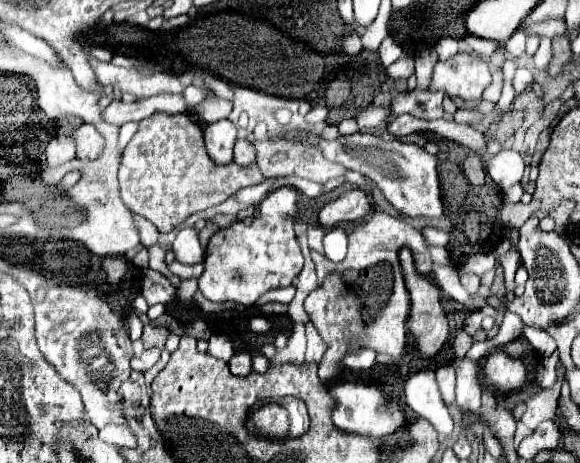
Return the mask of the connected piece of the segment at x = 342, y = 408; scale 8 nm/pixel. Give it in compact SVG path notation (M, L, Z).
M339 382L329 392L335 398L333 424L345 432L383 438L387 434L397 432L407 422L405 412L399 408L399 404L387 400L387 396L377 386L367 386L367 384L357 384L357 382Z

